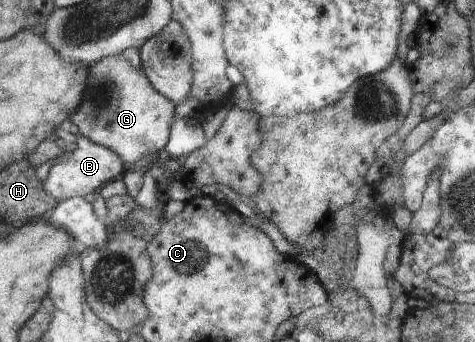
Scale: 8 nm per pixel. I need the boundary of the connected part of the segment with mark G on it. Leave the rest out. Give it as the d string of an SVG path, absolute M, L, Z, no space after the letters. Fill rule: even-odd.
M125 57L104 59L90 68L88 82L81 104L68 117L78 126L78 134L112 149L131 167L140 158L164 152L176 104L159 93L141 66L136 67ZM96 96L100 96L98 104Z

